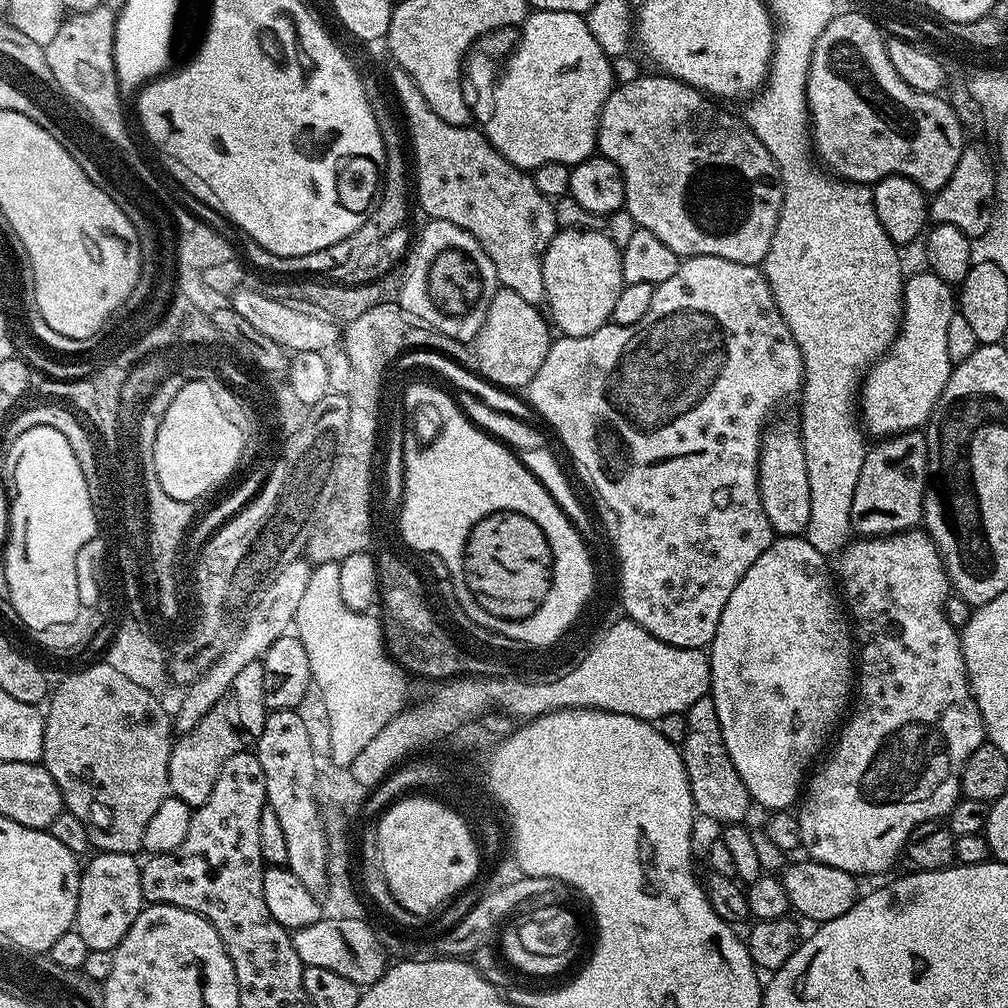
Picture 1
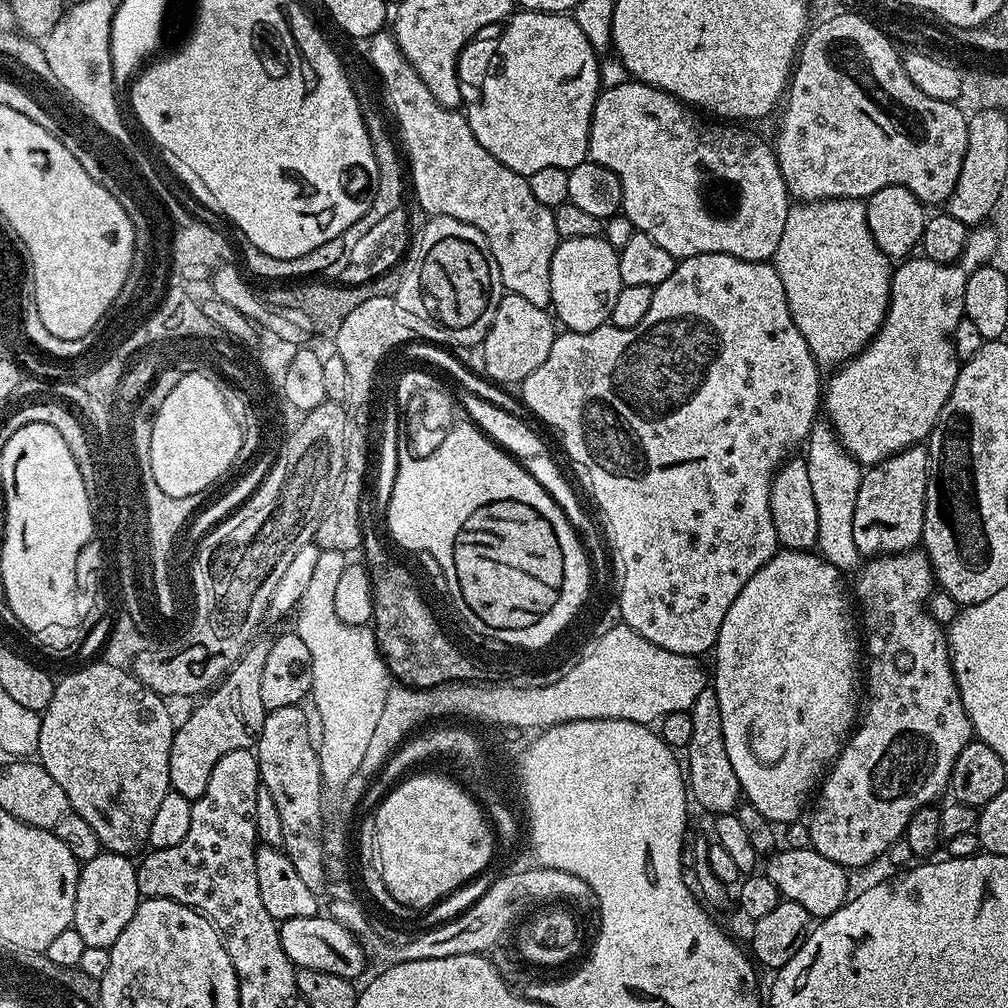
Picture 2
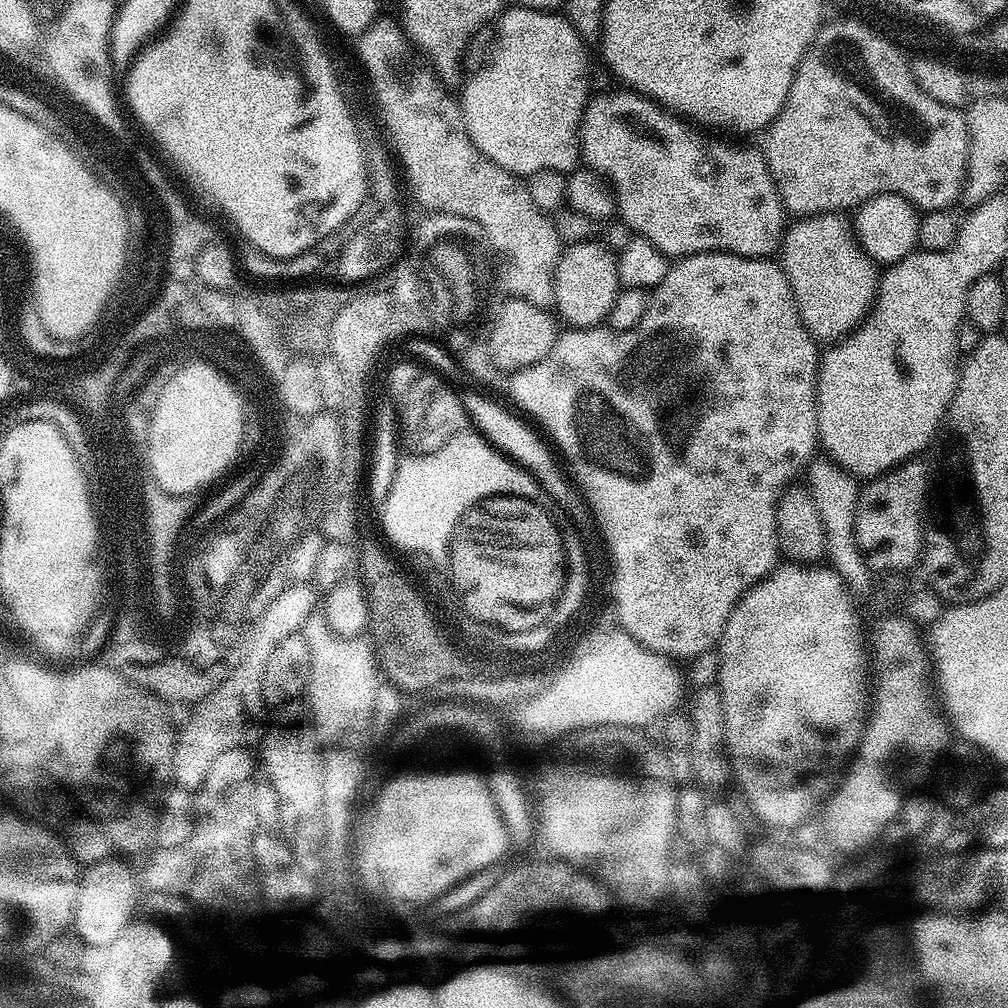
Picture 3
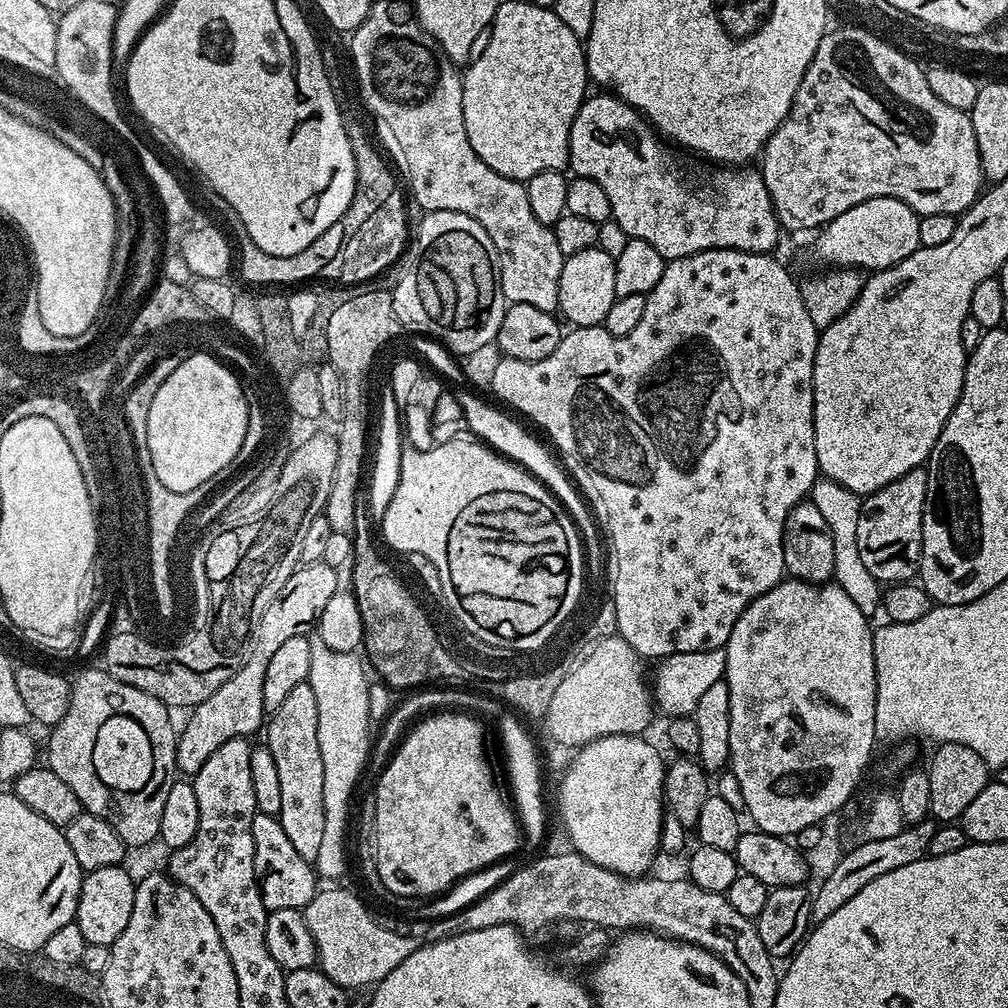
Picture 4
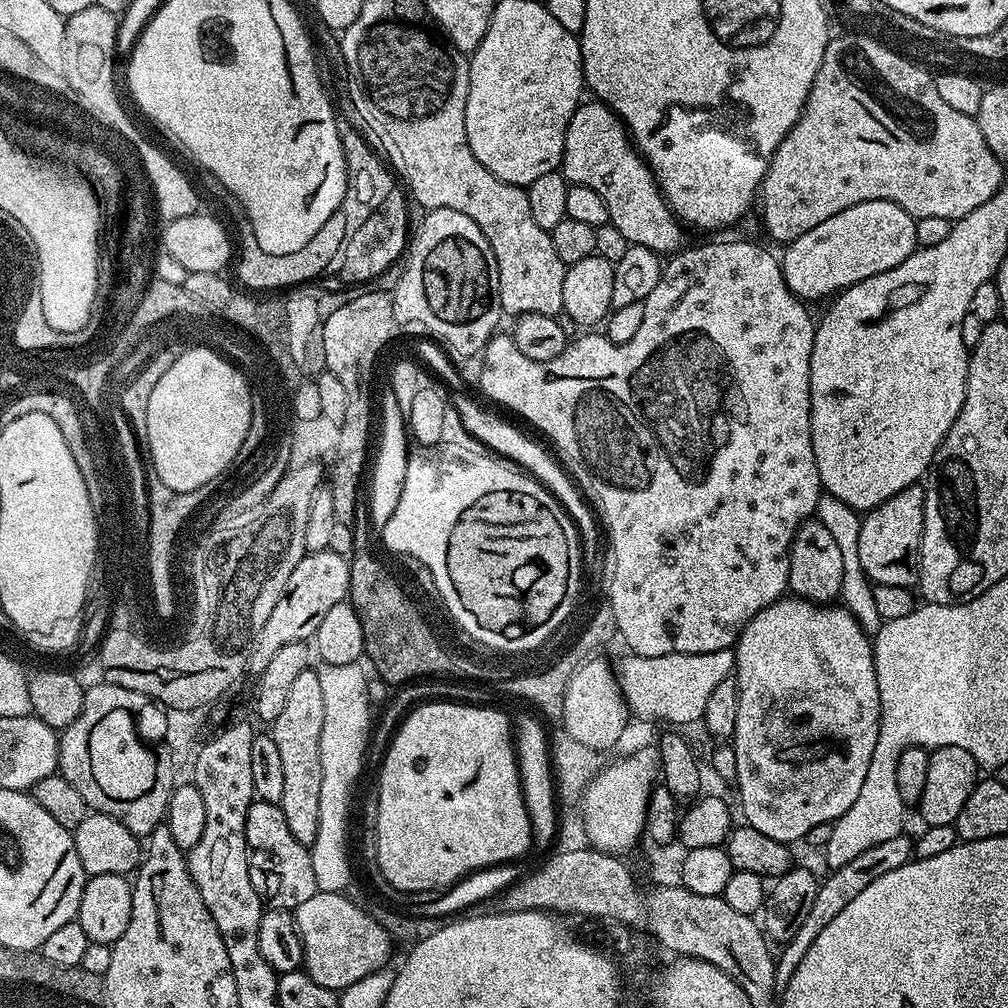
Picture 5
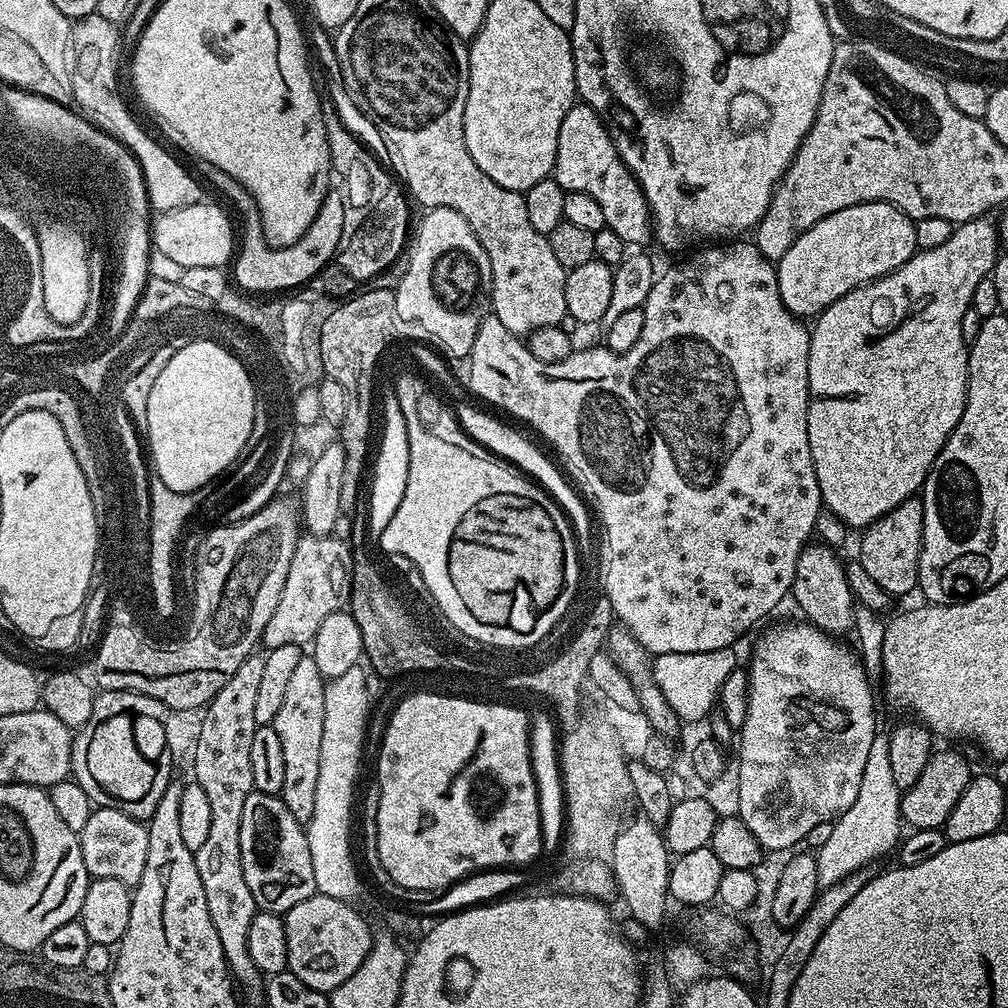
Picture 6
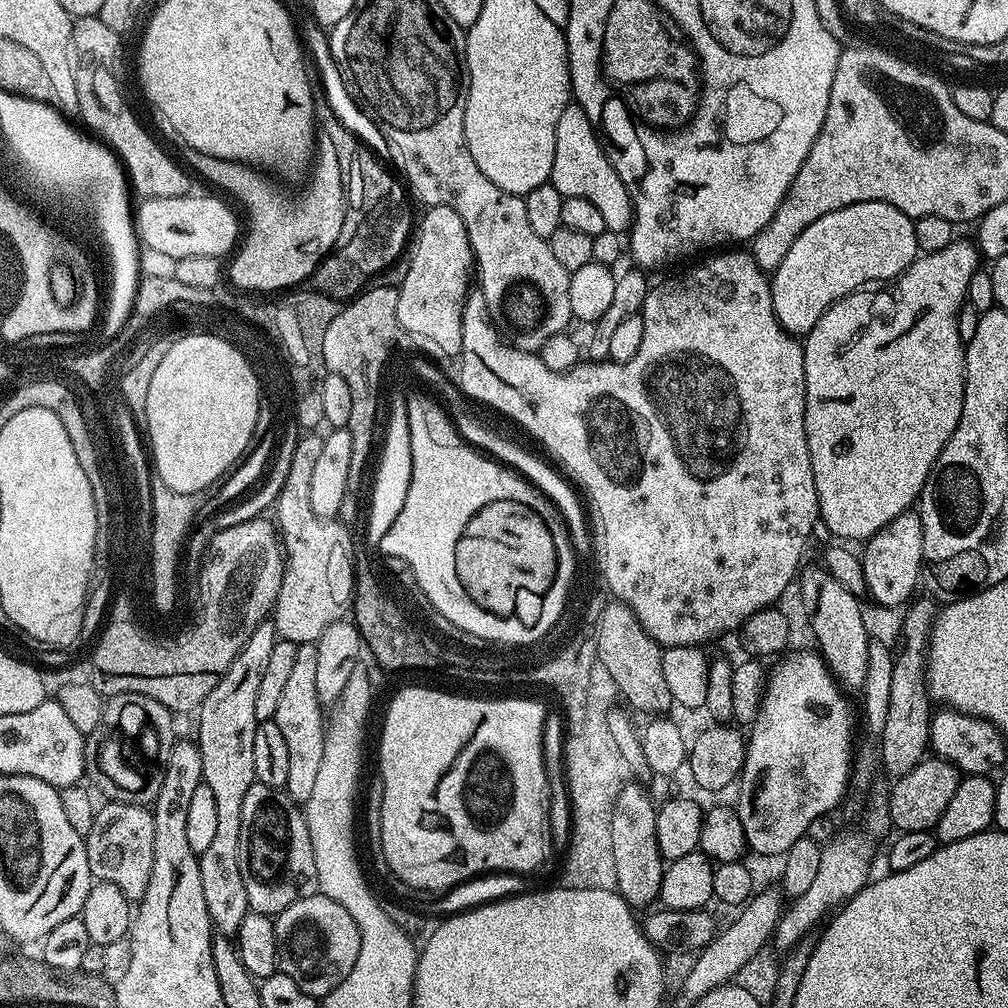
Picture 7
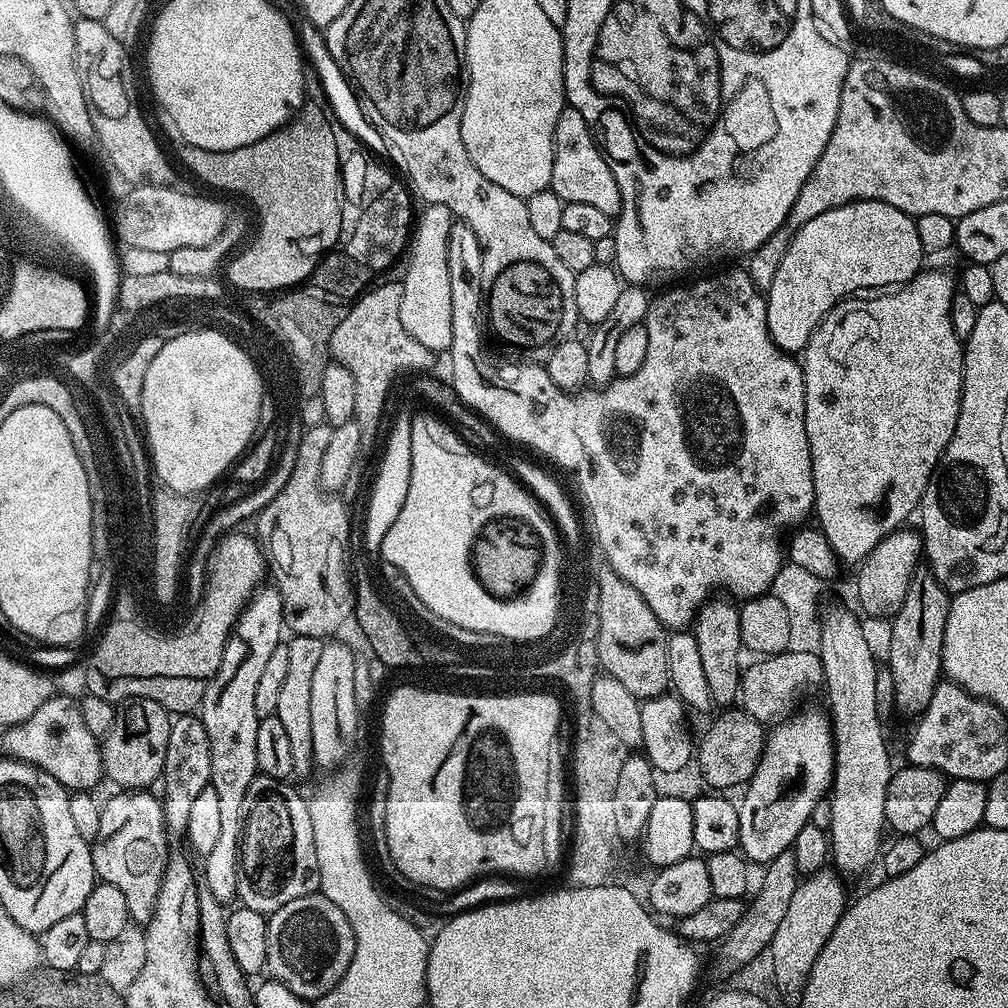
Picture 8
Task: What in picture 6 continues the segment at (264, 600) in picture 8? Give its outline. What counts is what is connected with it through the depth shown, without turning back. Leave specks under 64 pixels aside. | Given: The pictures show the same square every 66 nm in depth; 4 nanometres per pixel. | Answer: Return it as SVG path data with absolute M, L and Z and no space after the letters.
M253 654L238 666L234 678L218 690L218 694L206 705L203 713L204 721L200 724L200 733L196 736L196 753L192 756L192 772L194 783L206 790L206 799L210 801L210 834L206 843L196 853L196 865L198 874L202 878L202 886L206 890L206 906L210 906L210 918L214 922L214 930L218 930L218 939L222 942L222 954L228 963L228 969L232 973L235 983L252 1000L263 1001L266 996L266 980L254 966L250 958L250 922L254 922L257 914L254 894L250 894L250 886L246 886L246 878L242 874L242 854L238 833L242 831L242 810L246 807L246 798L254 791L252 783L254 774L250 774L250 741L254 739L254 730L258 725L254 722L254 701L256 700L258 685L262 678L263 655Z

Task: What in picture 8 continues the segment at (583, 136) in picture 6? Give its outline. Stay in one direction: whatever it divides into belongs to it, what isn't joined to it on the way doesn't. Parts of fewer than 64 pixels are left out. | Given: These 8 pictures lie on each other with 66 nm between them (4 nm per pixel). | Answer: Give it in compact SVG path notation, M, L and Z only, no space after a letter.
M567 106L562 110L556 127L554 138L554 170L552 171L551 190L562 198L565 204L583 202L603 210L613 218L619 216L622 206L622 194L618 190L618 182L614 182L614 174L592 139L592 131L586 126L582 114Z

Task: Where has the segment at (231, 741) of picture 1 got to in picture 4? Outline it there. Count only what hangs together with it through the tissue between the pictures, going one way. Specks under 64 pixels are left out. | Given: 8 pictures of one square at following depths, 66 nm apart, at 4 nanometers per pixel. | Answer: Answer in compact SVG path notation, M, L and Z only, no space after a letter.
M323 562L301 563L290 574L290 578L286 578L286 586L278 590L274 602L266 606L262 622L258 622L254 643L242 670L238 670L234 678L222 682L222 686L218 686L218 690L214 690L214 694L210 694L206 702L197 704L187 713L188 721L185 722L184 729L179 729L176 741L176 766L185 777L191 778L198 770L202 770L202 762L206 762L206 758L210 758L210 754L214 754L214 750L218 750L218 746L222 746L224 742L252 738L259 728L261 731L266 720L262 682L266 678L266 666L270 666L270 657L289 638L308 636L315 629L322 618L322 610L326 610L326 602L330 602L330 598L334 598L338 590L336 580L338 573Z

